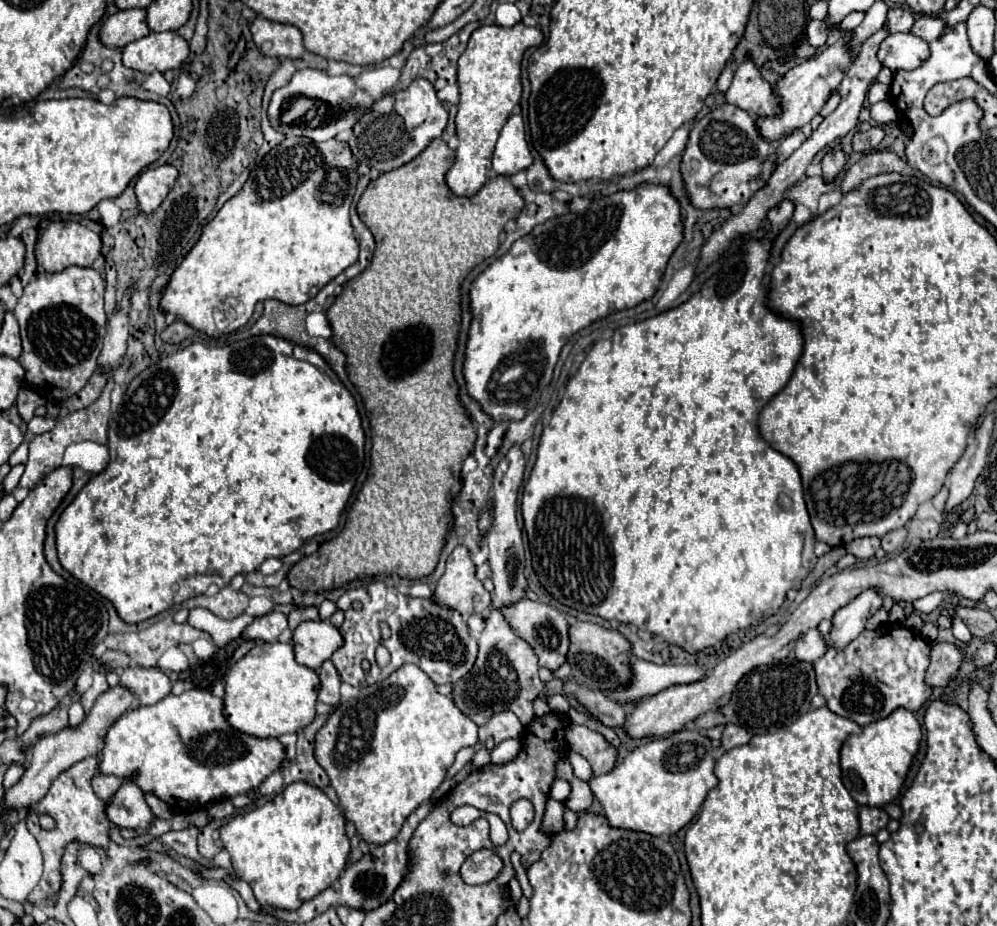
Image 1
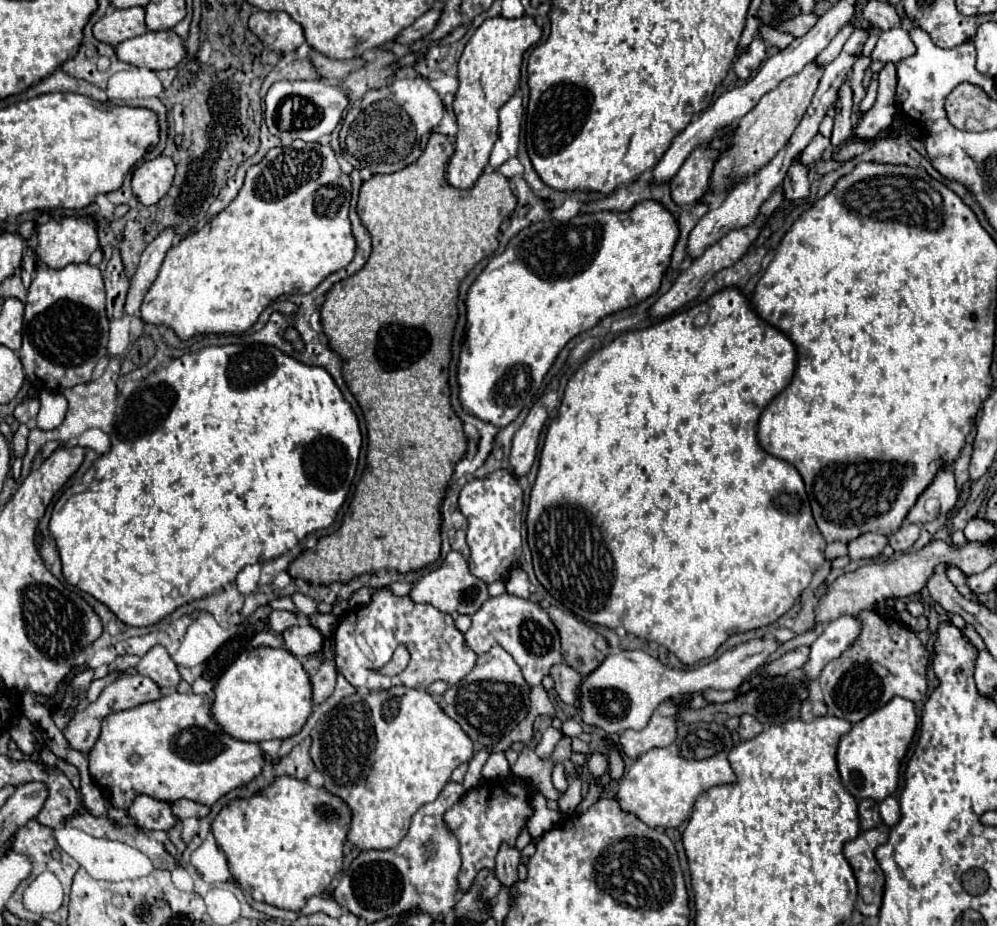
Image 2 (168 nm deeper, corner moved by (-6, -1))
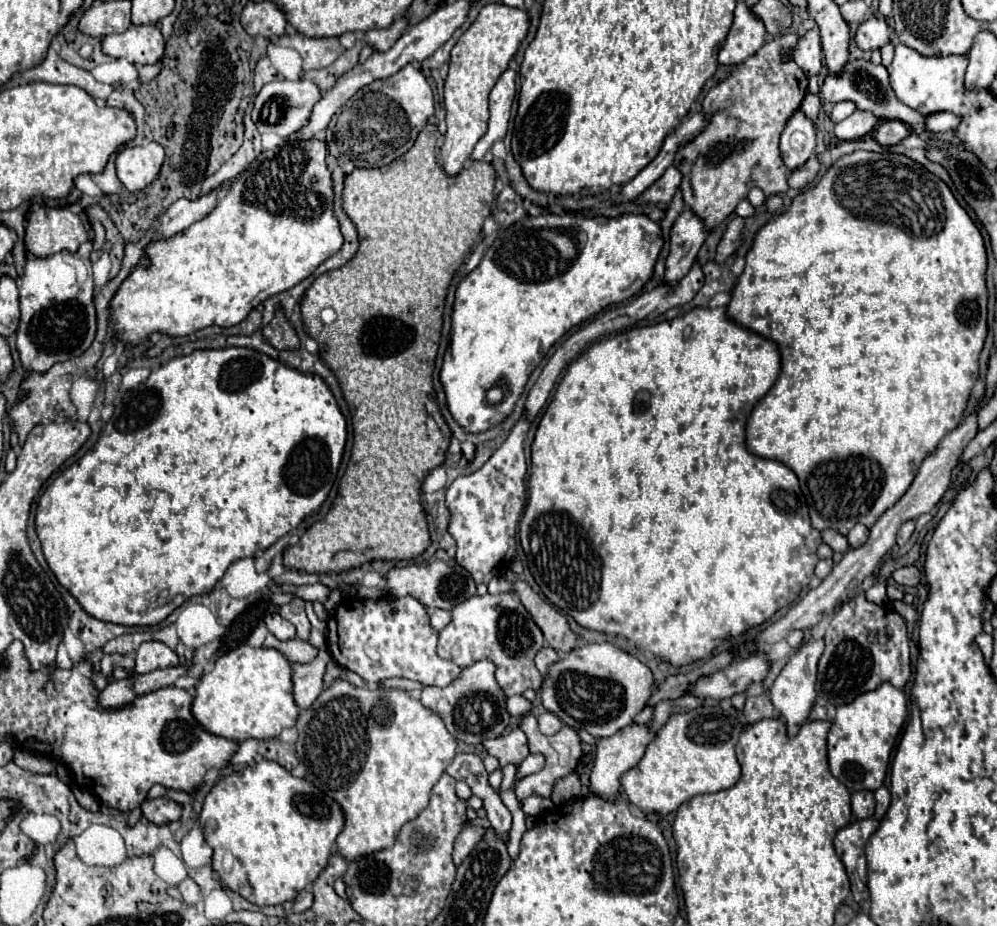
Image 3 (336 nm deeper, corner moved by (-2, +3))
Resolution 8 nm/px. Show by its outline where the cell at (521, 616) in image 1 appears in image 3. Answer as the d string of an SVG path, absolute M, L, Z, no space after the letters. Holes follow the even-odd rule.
M516 593L474 595L452 609L452 621L438 635L438 655L454 661L458 667L470 667L476 661L490 659L496 665L494 677L506 697L522 695L526 689L538 691L542 675L534 667L534 655L544 645L544 635L524 609Z

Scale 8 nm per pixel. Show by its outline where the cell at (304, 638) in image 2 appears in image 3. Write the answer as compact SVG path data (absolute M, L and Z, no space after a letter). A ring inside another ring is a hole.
M278 613L268 615L268 617L264 619L264 623L266 623L268 631L270 631L276 639L280 639L280 641L286 641L286 639L294 639L294 637L296 637L294 625L292 625L290 621L282 619Z

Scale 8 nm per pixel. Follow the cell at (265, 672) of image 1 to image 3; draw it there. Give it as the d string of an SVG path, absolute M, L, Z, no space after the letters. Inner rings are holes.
M240 645L220 657L212 671L202 675L196 685L192 715L204 731L224 739L244 741L278 737L282 729L294 727L298 717L298 707L292 697L292 669L288 659L276 649Z

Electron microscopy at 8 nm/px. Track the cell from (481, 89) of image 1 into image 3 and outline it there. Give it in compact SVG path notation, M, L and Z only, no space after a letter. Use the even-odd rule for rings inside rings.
M488 3L482 7L476 21L462 33L452 47L450 69L444 81L444 107L446 107L446 135L440 155L444 171L458 175L468 161L474 145L486 133L488 125L488 95L510 59L518 51L528 33L528 15L524 9L508 7L504 3Z

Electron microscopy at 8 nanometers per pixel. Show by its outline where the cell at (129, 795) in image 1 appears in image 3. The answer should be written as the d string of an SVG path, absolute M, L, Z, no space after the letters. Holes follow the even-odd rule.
M158 797L158 799L150 799L142 803L142 815L156 825L162 823L172 823L178 821L182 815L182 805L168 799L168 797Z

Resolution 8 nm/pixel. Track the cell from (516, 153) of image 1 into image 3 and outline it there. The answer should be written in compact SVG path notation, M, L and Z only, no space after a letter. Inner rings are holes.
M508 67L500 75L496 85L492 87L492 91L490 91L490 121L488 121L487 131L484 133L484 137L476 143L470 159L482 159L484 153L492 147L492 143L504 139L508 119L510 119L510 105L516 95L514 79L516 79L516 73Z

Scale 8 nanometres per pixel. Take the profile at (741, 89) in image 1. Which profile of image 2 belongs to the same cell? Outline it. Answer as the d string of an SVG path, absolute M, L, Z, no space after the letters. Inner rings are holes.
M754 37L754 41L750 43L750 47L734 61L734 71L736 71L736 77L738 79L750 79L760 63L764 61L766 57L766 47L764 47L764 41L760 37Z

